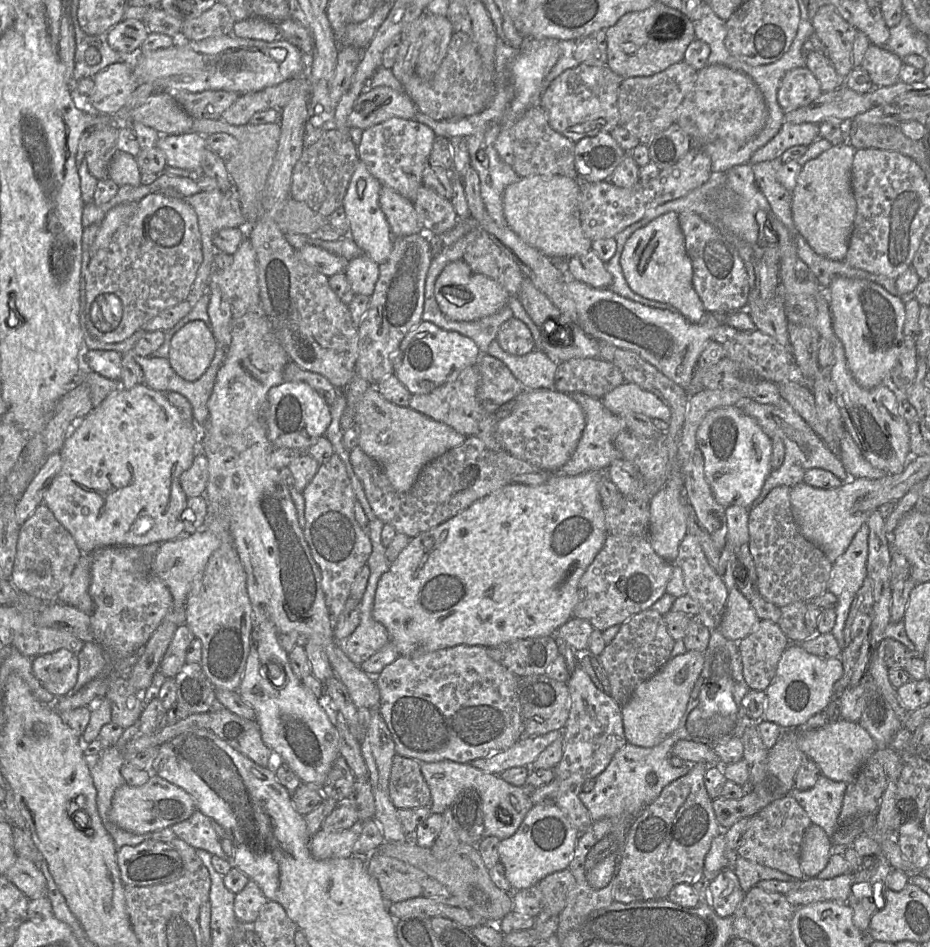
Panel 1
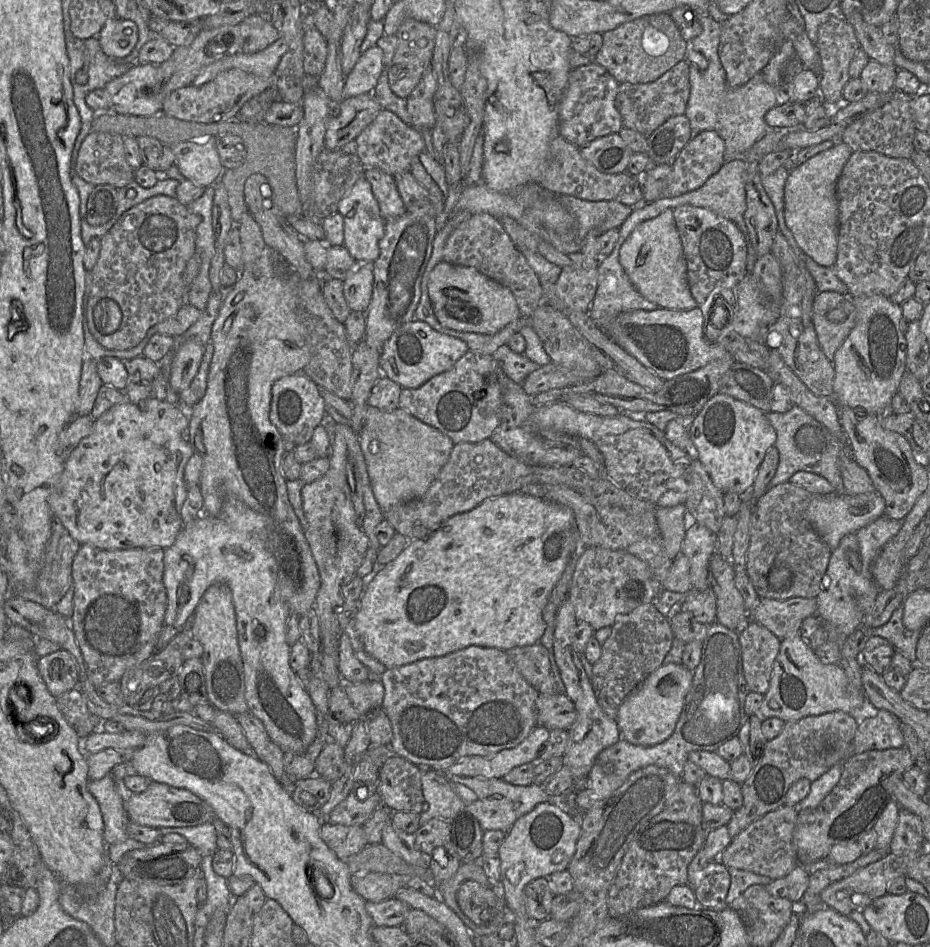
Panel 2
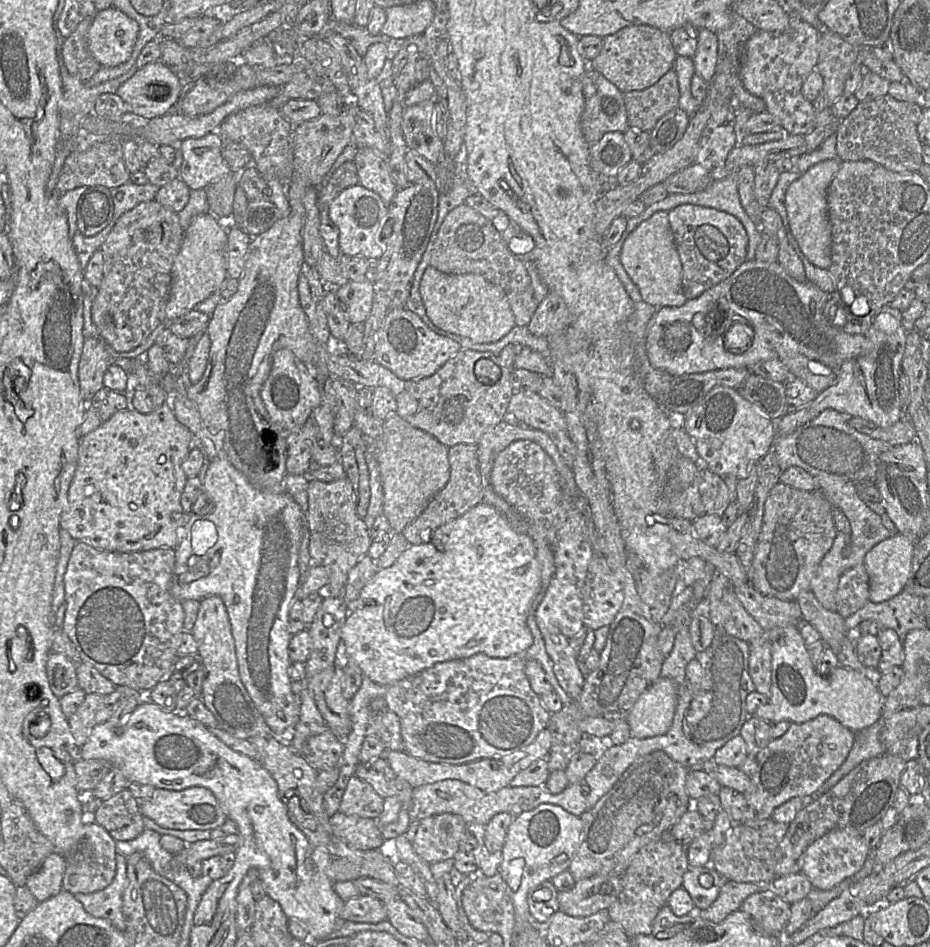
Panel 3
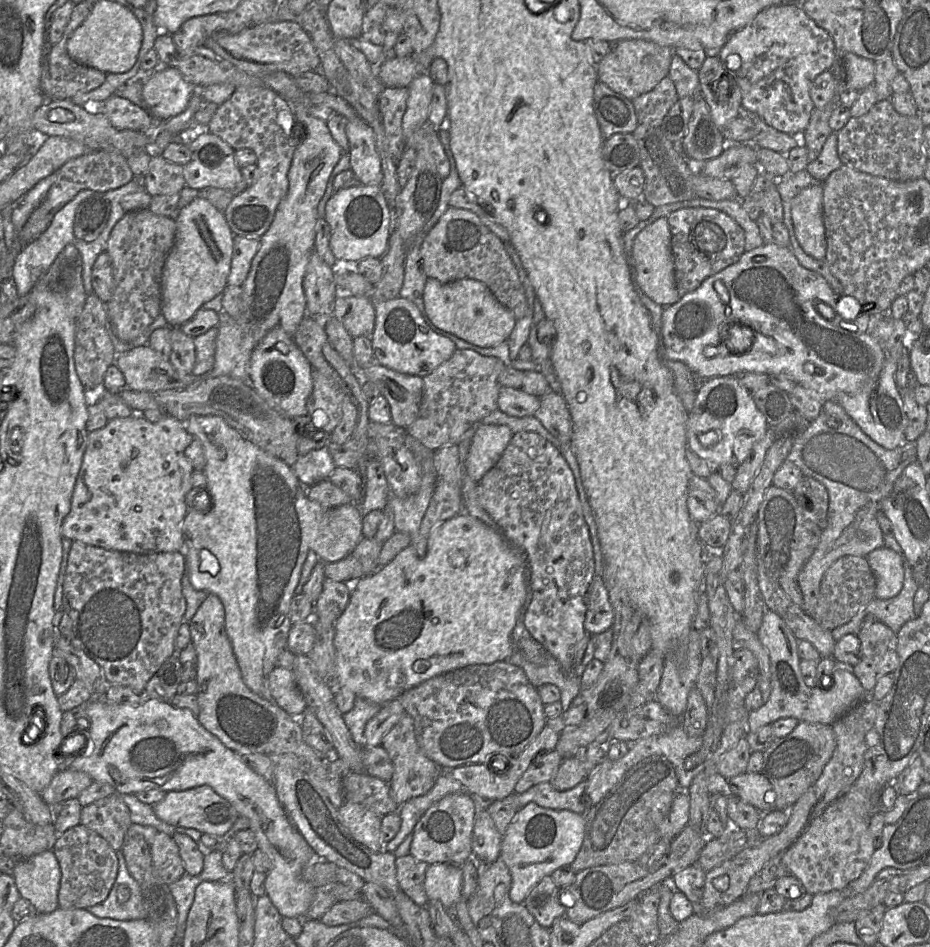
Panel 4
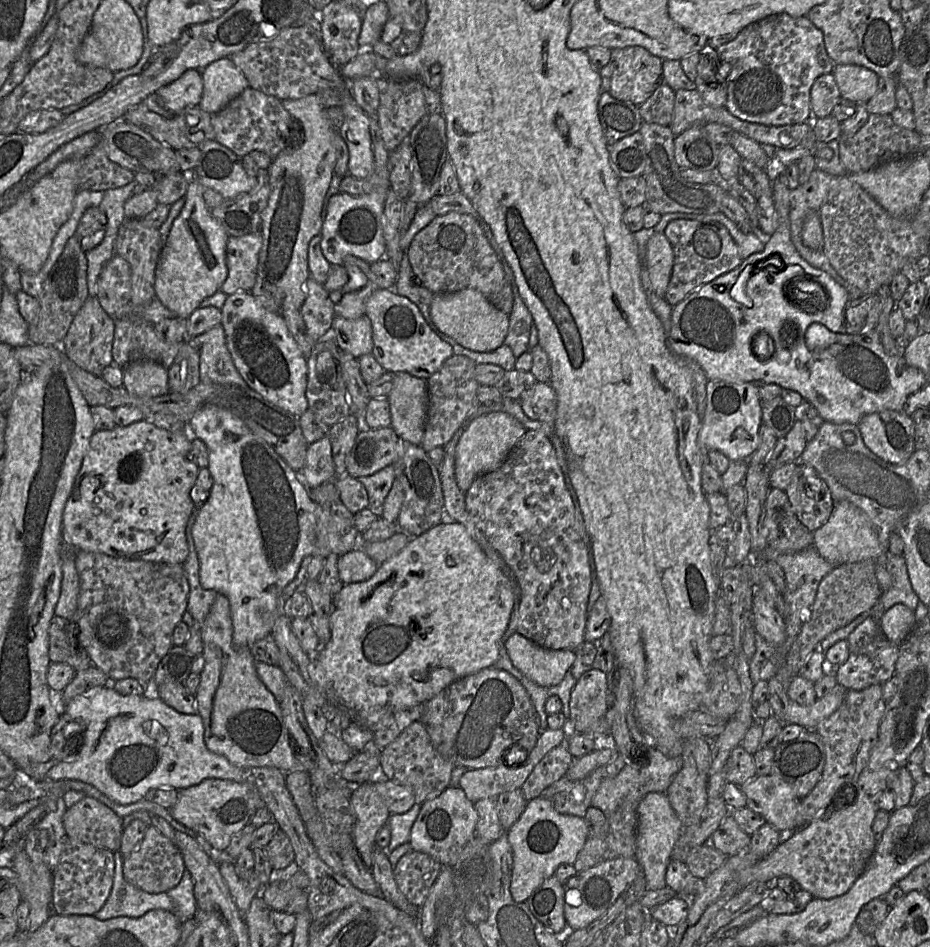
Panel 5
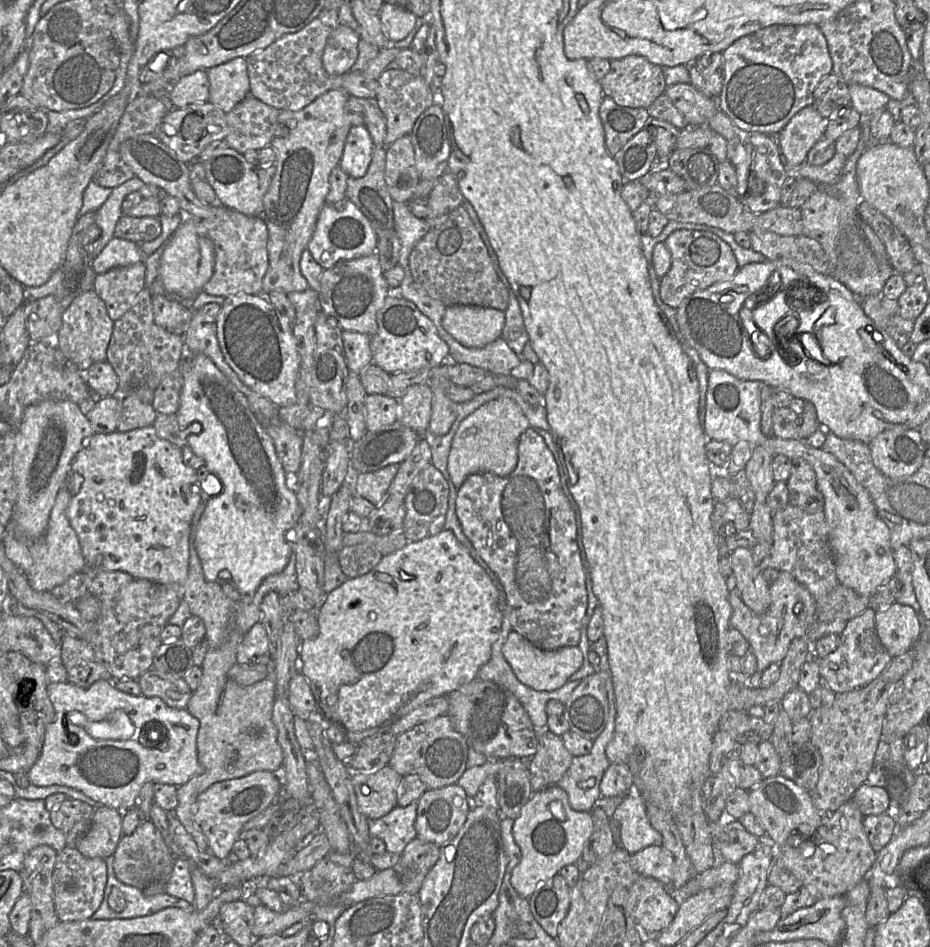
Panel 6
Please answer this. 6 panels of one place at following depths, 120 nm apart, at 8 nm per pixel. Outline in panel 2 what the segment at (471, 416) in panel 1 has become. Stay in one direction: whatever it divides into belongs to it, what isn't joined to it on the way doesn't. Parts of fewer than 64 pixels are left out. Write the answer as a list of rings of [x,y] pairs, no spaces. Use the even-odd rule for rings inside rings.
[[[469,350],[454,366],[419,388],[403,388],[399,408],[449,436],[455,445],[490,439],[500,423],[503,378],[507,376],[490,354]]]

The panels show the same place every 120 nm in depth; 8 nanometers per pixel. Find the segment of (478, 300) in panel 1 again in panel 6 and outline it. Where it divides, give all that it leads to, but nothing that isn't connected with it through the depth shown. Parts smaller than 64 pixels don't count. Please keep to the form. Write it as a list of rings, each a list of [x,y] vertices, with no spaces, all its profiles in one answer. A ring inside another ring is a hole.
[[[472,305],[446,308],[443,328],[460,344],[481,348],[501,337],[505,324],[503,311]]]

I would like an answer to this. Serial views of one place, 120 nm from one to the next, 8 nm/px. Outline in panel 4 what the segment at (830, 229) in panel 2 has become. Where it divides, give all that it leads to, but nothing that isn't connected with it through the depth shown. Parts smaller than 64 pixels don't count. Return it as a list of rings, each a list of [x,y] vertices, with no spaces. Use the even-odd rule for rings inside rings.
[[[823,183],[801,190],[792,201],[791,215],[796,238],[804,252],[816,260],[825,260]]]

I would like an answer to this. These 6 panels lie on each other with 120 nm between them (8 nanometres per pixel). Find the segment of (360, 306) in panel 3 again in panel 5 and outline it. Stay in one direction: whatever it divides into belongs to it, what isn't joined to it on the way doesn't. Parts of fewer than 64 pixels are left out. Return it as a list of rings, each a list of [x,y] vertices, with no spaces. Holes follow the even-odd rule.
[[[367,315],[357,319],[334,316],[328,336],[334,339],[341,351],[356,358],[372,353],[372,325]]]

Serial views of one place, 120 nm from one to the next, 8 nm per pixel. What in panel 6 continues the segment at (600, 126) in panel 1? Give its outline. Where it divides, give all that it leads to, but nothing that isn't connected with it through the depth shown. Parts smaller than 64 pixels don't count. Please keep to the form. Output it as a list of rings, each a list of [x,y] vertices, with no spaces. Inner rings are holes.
[[[609,96],[603,97],[599,116],[604,128],[606,149],[612,156],[635,134],[647,127],[651,120],[647,109],[621,107]]]

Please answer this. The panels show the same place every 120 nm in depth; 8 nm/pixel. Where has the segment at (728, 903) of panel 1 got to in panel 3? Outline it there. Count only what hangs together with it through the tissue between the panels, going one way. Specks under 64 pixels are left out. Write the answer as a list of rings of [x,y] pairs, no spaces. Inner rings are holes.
[[[710,864],[690,867],[683,875],[682,887],[689,893],[697,910],[710,907],[725,884],[722,877]]]

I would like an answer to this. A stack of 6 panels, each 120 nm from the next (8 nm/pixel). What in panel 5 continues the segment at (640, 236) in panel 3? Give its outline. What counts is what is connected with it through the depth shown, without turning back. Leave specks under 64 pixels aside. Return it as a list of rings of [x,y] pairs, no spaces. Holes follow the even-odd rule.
[[[664,232],[654,234],[647,242],[646,268],[653,291],[665,296],[673,268],[672,246]]]

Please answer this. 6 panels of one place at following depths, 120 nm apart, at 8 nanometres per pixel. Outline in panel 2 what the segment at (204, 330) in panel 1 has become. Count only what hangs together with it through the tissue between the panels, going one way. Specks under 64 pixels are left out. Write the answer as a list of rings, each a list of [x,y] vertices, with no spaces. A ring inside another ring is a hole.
[[[196,340],[182,344],[173,357],[170,371],[170,385],[177,394],[188,389],[196,376],[205,347]]]

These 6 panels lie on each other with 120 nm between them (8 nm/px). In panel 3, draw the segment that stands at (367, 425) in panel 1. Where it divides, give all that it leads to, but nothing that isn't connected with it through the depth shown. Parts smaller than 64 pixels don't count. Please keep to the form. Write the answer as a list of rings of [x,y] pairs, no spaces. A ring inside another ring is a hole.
[[[397,413],[383,421],[383,434],[375,443],[368,445],[379,465],[383,488],[383,515],[387,518],[391,531],[401,533],[427,507],[431,499],[446,485],[450,476],[449,448],[431,434],[413,427]]]

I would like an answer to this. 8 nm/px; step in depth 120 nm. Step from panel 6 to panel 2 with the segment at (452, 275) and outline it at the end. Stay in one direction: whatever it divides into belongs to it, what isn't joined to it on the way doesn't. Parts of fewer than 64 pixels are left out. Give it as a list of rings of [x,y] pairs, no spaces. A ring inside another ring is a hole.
[[[487,213],[472,214],[457,225],[445,242],[442,261],[474,268],[509,288],[523,318],[530,318],[535,309],[544,302],[542,286],[536,273],[515,247],[498,219]]]

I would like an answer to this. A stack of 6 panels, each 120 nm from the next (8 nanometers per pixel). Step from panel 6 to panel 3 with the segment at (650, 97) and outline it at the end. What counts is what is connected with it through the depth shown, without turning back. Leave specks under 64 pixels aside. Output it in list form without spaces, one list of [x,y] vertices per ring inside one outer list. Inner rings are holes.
[[[632,25],[604,37],[600,53],[588,64],[624,94],[654,85],[673,68],[676,57],[670,33],[649,25]]]

